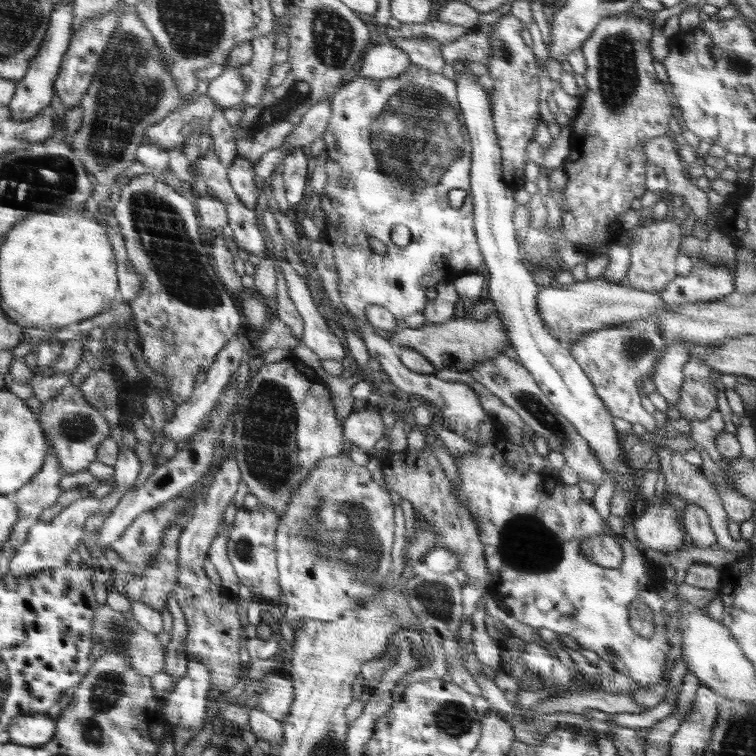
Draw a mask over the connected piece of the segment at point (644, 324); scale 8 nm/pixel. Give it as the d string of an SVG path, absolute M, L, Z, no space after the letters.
M644 318L643 320L625 323L624 325L588 332L582 338L574 340L571 343L570 349L568 349L568 352L576 359L580 368L588 375L588 379L592 381L596 394L598 394L602 402L607 406L608 412L610 412L613 418L622 419L632 424L641 424L651 433L656 430L656 420L652 413L646 412L642 408L642 398L638 394L638 384L649 379L655 370L655 364L661 356L662 351L667 347L660 330L661 324L659 324L657 318Z

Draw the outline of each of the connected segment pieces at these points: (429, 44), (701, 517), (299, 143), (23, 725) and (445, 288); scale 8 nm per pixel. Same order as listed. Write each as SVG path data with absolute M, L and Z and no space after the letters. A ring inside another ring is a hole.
M430 38L390 39L403 52L407 53L411 65L415 65L432 73L442 73L445 61L439 47L442 45Z
M686 502L683 523L696 547L710 549L717 542L715 533L711 528L709 515L697 504Z
M332 96L324 98L319 104L312 106L301 119L300 124L290 132L289 136L286 136L283 145L287 154L298 147L308 149L316 138L322 136L332 118L331 98Z
M48 714L20 716L8 727L9 742L38 746L38 744L50 742L54 738L56 727L56 721Z
M440 283L436 288L436 298L426 301L422 312L427 325L452 320L454 318L454 306L460 297L453 283Z

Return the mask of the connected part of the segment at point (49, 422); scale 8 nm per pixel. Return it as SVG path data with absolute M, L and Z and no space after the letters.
M70 383L68 388L62 388L60 393L48 402L42 404L39 420L46 430L50 451L56 453L63 474L76 474L86 470L87 466L97 460L97 448L104 438L110 434L108 419L82 398L70 398Z

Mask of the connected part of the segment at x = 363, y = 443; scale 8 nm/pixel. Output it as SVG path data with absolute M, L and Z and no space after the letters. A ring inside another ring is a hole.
M376 409L352 412L343 422L343 435L366 452L371 452L384 435L384 422Z

